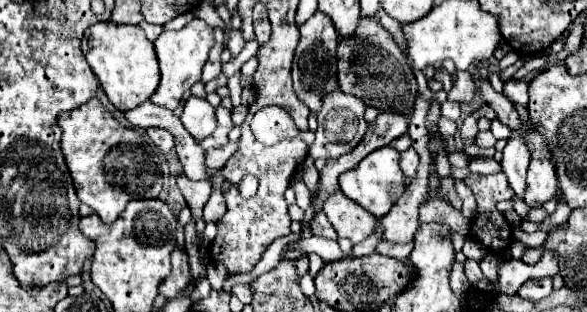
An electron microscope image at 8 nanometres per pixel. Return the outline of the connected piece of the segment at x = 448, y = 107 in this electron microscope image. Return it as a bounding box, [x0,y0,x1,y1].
[440,100,460,122]

